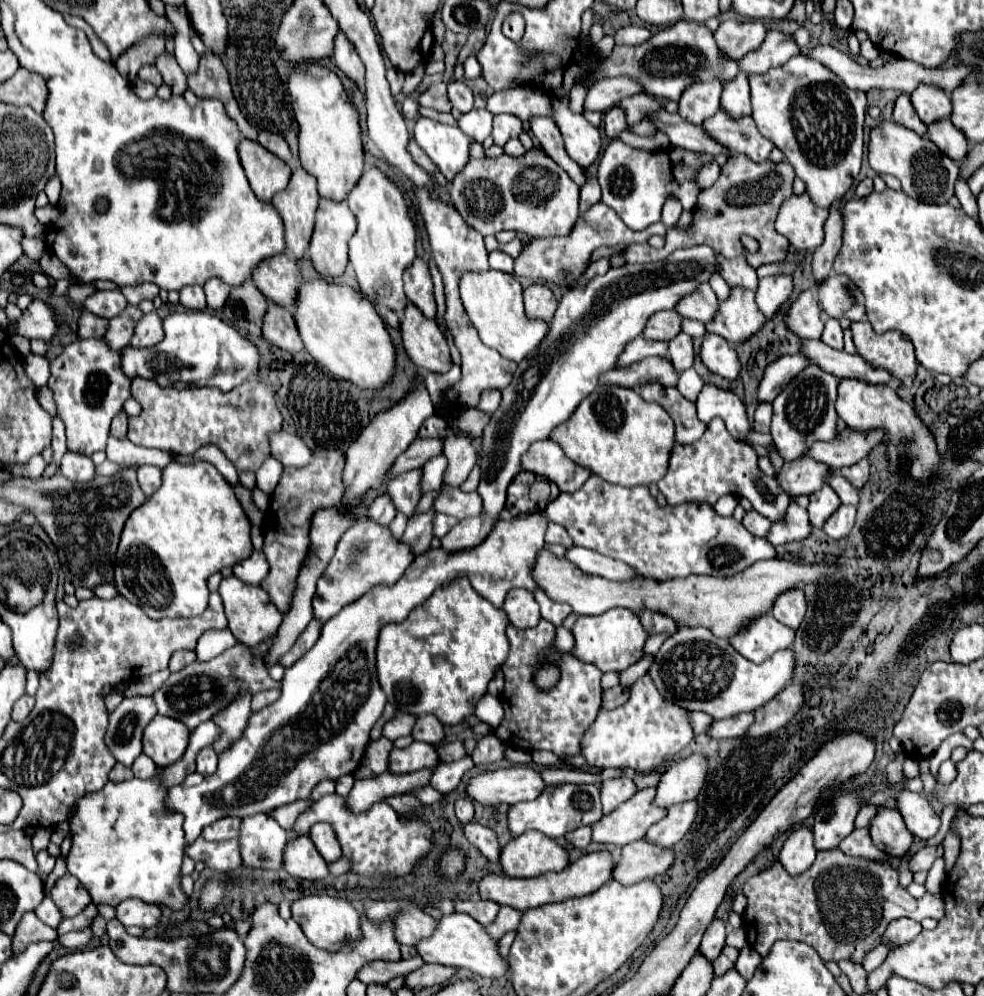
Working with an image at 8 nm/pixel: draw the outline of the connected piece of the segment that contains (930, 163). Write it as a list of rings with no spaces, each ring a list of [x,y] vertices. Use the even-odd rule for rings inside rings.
[[[881,121],[871,129],[869,135],[869,165],[879,175],[889,173],[901,181],[903,193],[919,199],[921,203],[935,203],[943,205],[953,197],[953,187],[959,175],[959,165],[947,155],[943,155],[935,143],[927,137],[919,137],[915,131],[895,123],[895,121]]]

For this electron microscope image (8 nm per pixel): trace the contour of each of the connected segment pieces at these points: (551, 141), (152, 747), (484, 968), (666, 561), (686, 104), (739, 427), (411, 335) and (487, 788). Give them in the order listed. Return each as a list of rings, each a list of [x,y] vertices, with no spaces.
[[[543,115],[531,117],[531,119],[529,119],[529,125],[531,125],[533,135],[535,135],[537,141],[541,143],[541,149],[543,149],[547,155],[551,155],[551,159],[553,159],[559,167],[563,167],[577,185],[583,185],[587,177],[585,177],[583,169],[567,155],[567,151],[565,151],[565,147],[563,147],[563,137],[559,135],[559,129],[555,127],[555,123],[551,123],[551,117],[543,117]]]
[[[155,715],[143,733],[143,753],[155,761],[157,767],[173,765],[183,757],[189,743],[189,731],[183,723]]]
[[[453,913],[453,915],[443,915],[441,919],[435,919],[437,927],[433,935],[421,939],[415,949],[421,955],[425,963],[437,963],[437,965],[447,965],[447,967],[457,967],[457,969],[469,969],[475,975],[481,977],[501,977],[507,975],[509,967],[507,961],[503,961],[497,953],[497,941],[489,939],[481,923],[475,923],[469,915]]]
[[[591,475],[583,483],[583,487],[573,493],[559,493],[559,497],[553,499],[545,507],[545,515],[549,521],[563,525],[575,545],[595,549],[603,555],[613,557],[613,559],[621,559],[637,575],[659,579],[659,581],[665,581],[671,577],[687,577],[691,573],[731,577],[731,575],[751,567],[751,563],[755,563],[759,559],[775,557],[775,547],[769,541],[765,541],[763,537],[751,535],[733,517],[715,515],[715,509],[709,503],[689,501],[689,503],[659,507],[645,485],[635,485],[635,487],[613,485],[613,483],[603,481],[597,475]]]
[[[717,79],[713,81],[695,81],[679,97],[679,115],[695,125],[701,125],[707,115],[713,115],[719,109],[719,93],[723,87]]]
[[[705,385],[697,397],[697,413],[703,423],[709,423],[713,417],[721,417],[727,425],[727,431],[735,439],[747,441],[745,435],[751,425],[745,415],[745,405],[735,393],[719,389],[715,385]]]
[[[411,303],[405,307],[403,313],[401,335],[409,359],[421,371],[447,373],[453,367],[445,335],[435,321],[423,319],[423,315],[419,315],[419,311],[411,307]]]
[[[507,767],[485,771],[467,783],[467,797],[479,805],[495,807],[501,803],[513,805],[531,801],[543,791],[545,783],[533,767]]]

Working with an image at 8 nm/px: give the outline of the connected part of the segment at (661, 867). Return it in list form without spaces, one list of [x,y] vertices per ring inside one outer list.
[[[635,841],[627,847],[621,847],[621,855],[613,867],[613,879],[625,885],[633,885],[645,879],[655,879],[671,867],[673,851],[651,847],[647,841]]]

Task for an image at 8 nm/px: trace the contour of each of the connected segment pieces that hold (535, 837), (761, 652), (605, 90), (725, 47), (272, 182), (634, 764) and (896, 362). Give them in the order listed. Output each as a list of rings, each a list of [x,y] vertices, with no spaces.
[[[527,831],[501,847],[499,863],[509,877],[537,877],[547,871],[563,871],[569,863],[567,853],[551,837]]]
[[[769,613],[755,617],[737,635],[729,637],[729,643],[737,653],[753,663],[763,663],[775,651],[789,649],[795,639],[795,631],[779,623]]]
[[[629,75],[605,77],[605,79],[599,79],[599,83],[595,83],[589,89],[587,99],[585,99],[585,109],[605,113],[613,105],[617,105],[623,97],[631,97],[637,93],[645,93],[645,89],[633,77]]]
[[[723,21],[713,33],[723,59],[739,61],[747,51],[753,51],[765,39],[765,25],[761,21]]]
[[[243,139],[239,145],[239,155],[249,185],[257,199],[271,201],[271,197],[277,191],[283,191],[287,187],[293,169],[285,161],[279,161],[269,151],[263,151],[259,143]]]
[[[643,675],[643,679],[631,687],[631,697],[623,707],[617,707],[613,711],[599,709],[597,719],[581,739],[581,755],[591,767],[619,767],[649,773],[659,767],[665,757],[673,757],[685,749],[693,739],[687,715],[689,711],[667,703],[663,695],[655,691],[651,677]]]
[[[867,321],[851,323],[851,331],[857,353],[873,369],[885,369],[897,381],[915,377],[917,369],[915,351],[911,343],[903,339],[897,331],[887,331],[883,335],[877,335]]]

